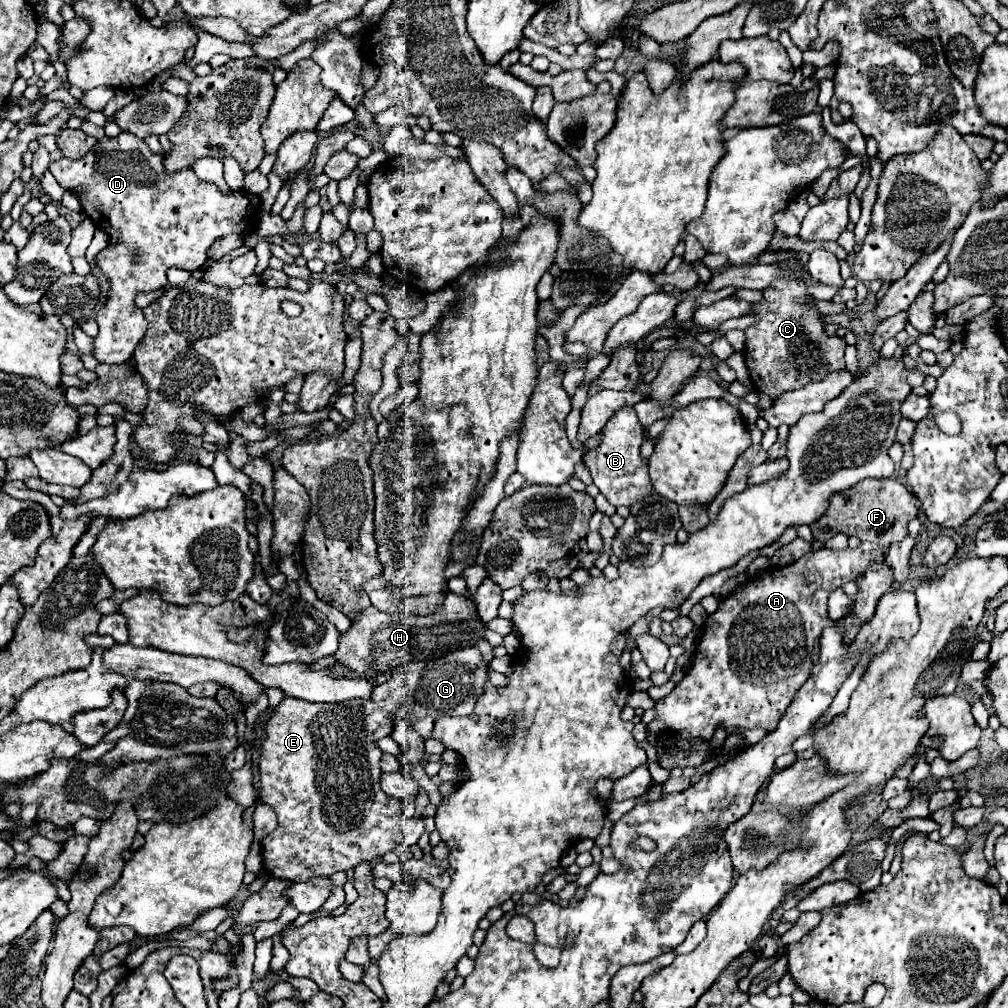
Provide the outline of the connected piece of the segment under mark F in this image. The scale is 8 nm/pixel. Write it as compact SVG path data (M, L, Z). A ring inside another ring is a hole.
M867 478L843 492L835 492L831 496L829 508L819 520L815 520L815 524L811 524L811 530L817 540L829 540L835 534L843 532L847 536L857 536L859 540L869 540L887 548L891 542L897 542L907 534L907 524L917 514L917 498L901 482L893 478Z

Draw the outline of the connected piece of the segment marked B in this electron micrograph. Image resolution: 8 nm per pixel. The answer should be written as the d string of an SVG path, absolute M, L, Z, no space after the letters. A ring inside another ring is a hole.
M633 408L617 410L601 430L601 444L583 454L583 462L593 476L593 484L613 506L633 506L635 502L647 498L651 494L652 482L649 476L649 466L639 456L639 448L643 442L645 430L639 424ZM625 488L631 492L627 494Z

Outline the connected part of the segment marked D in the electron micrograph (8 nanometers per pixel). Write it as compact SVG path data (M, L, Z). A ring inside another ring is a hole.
M121 132L115 138L107 138L107 136L101 138L93 146L91 154L85 154L79 160L63 156L59 162L53 162L49 166L49 172L63 188L79 196L87 216L95 222L97 228L103 228L109 234L109 246L97 256L97 264L111 280L111 296L107 298L107 304L97 312L95 318L99 324L99 334L95 336L95 354L93 354L99 362L105 364L125 364L133 356L133 350L139 344L139 340L143 338L147 322L143 314L135 308L137 294L147 294L165 288L167 270L171 266L181 266L183 270L189 272L199 270L199 266L207 258L211 244L217 238L227 236L231 232L249 234L259 220L259 208L261 208L259 196L251 198L251 194L247 194L245 190L223 196L215 184L199 180L191 168L183 172L175 172L175 176L167 176L163 172L163 156L153 154L149 146L131 132ZM133 254L139 254L143 262L135 264L131 260Z

